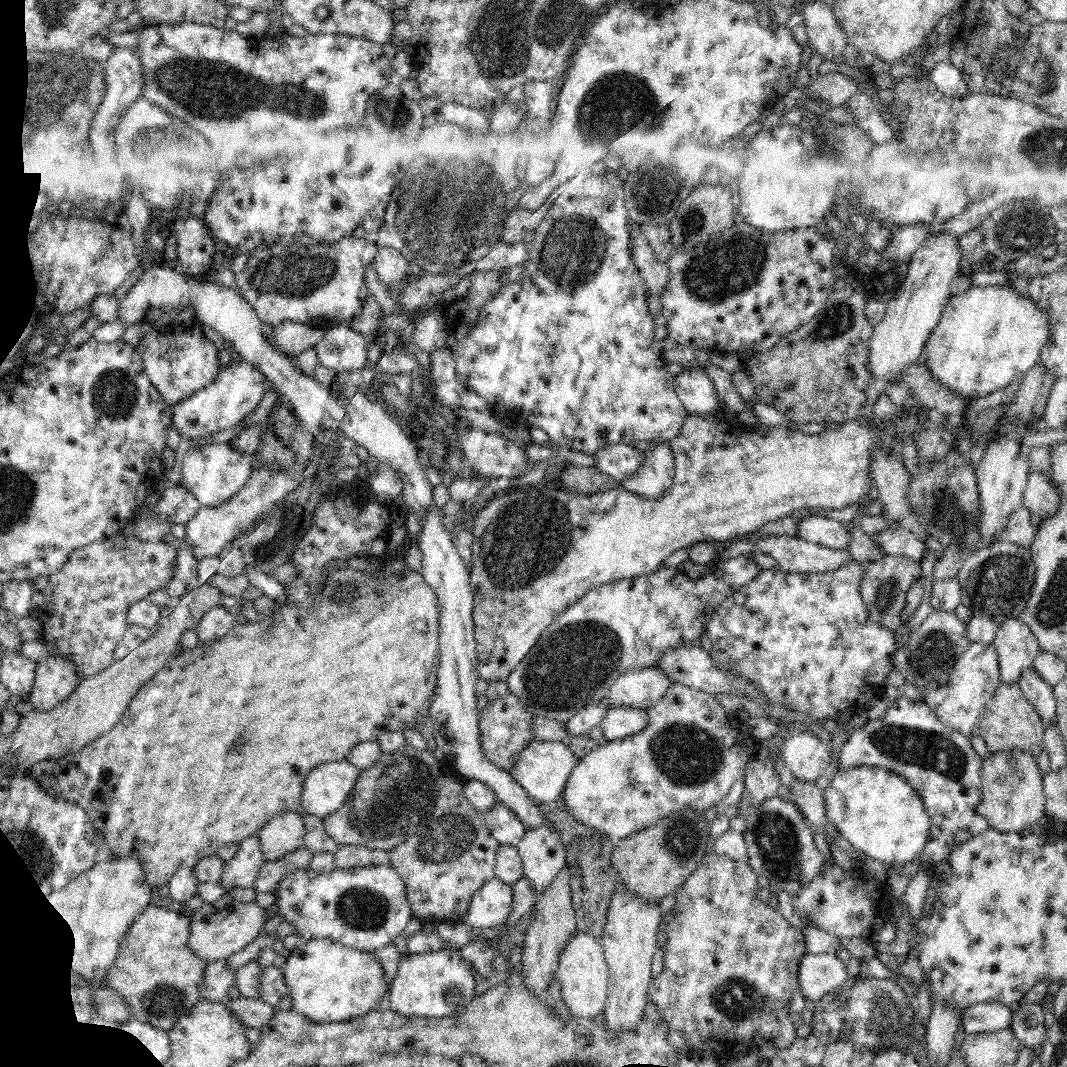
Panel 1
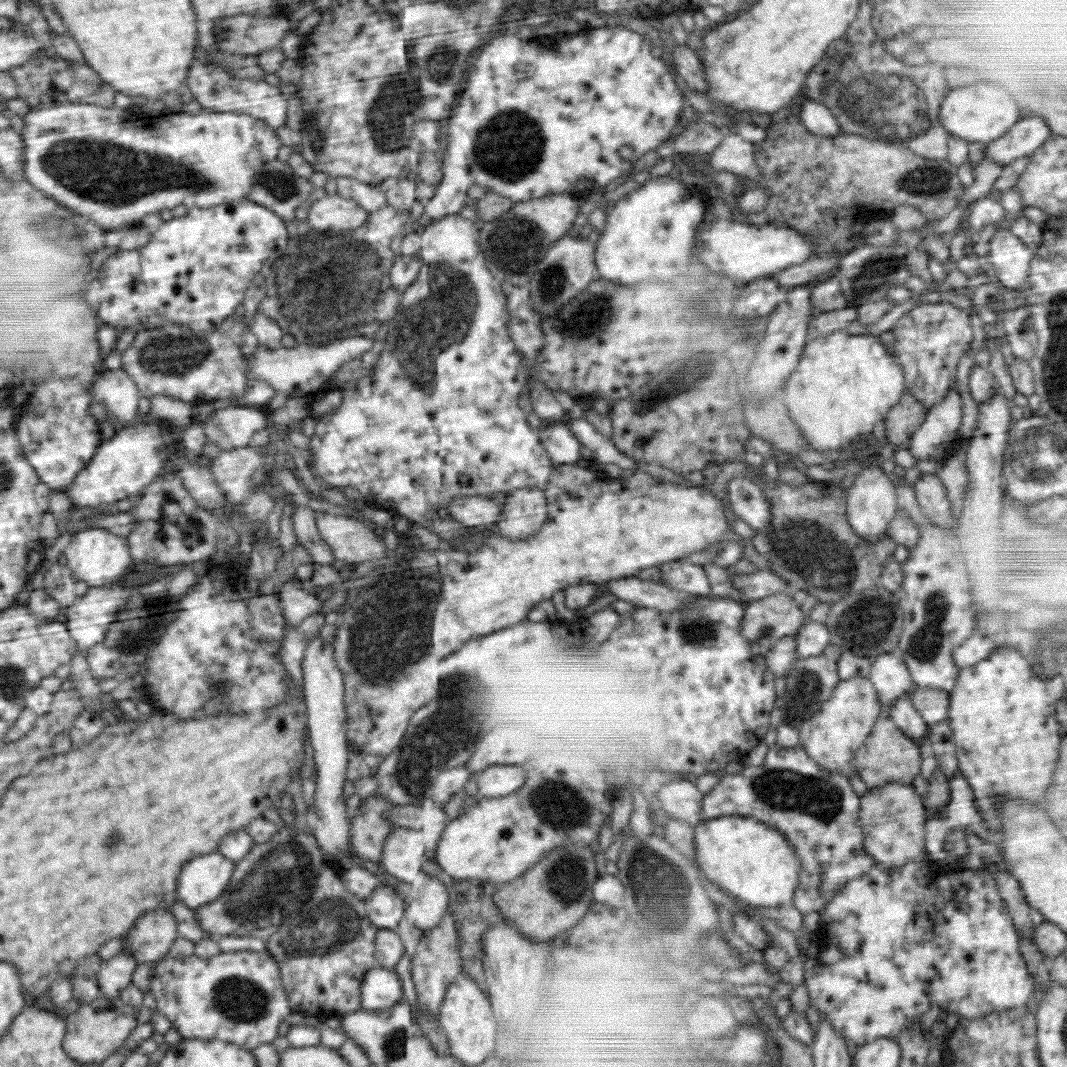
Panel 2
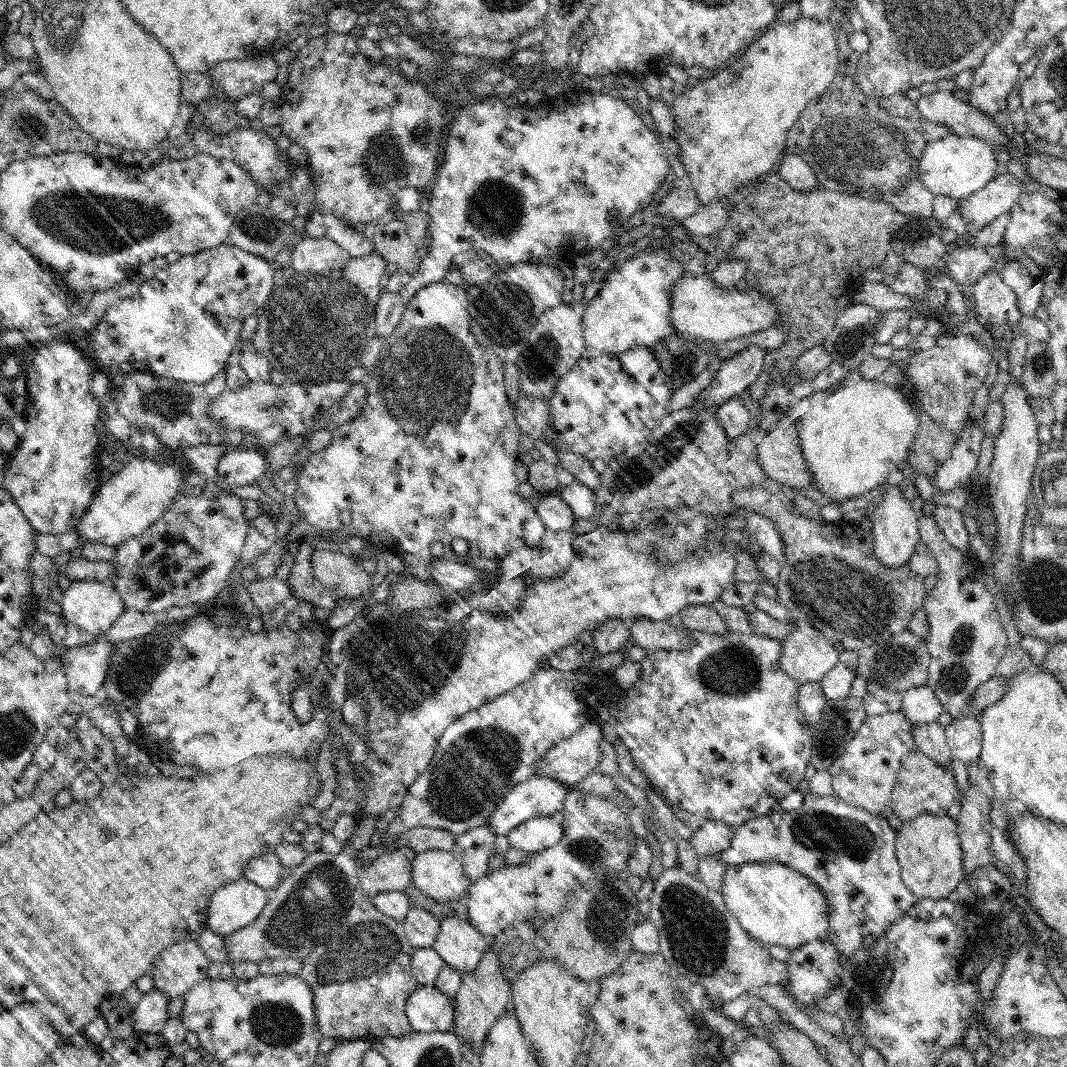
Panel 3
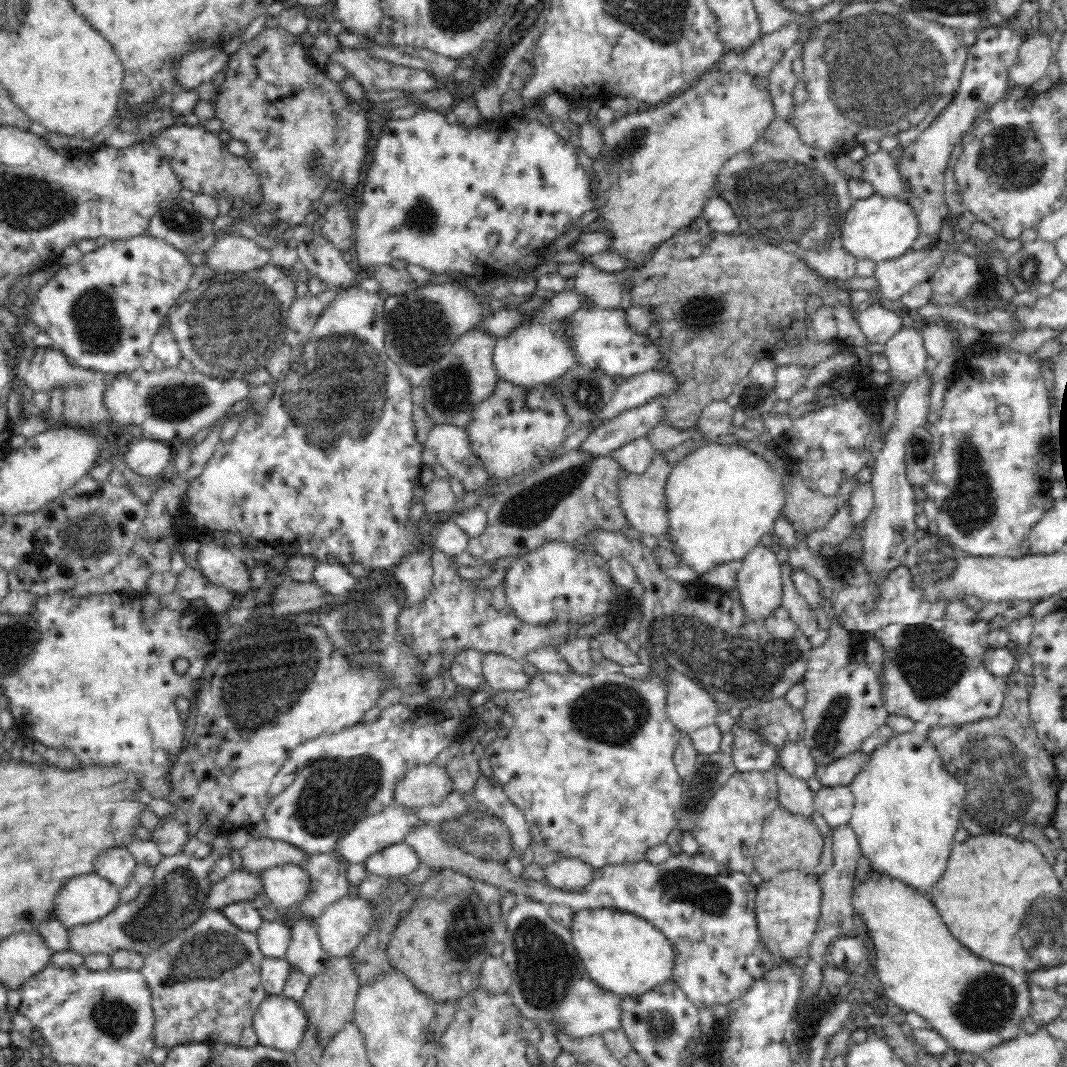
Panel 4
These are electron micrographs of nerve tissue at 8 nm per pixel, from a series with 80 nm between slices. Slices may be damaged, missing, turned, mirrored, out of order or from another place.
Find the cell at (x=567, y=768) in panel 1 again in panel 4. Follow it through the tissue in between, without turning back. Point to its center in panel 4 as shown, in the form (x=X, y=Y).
(x=286, y=887)

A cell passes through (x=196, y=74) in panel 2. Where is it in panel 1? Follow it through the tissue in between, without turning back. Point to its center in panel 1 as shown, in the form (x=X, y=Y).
(x=350, y=13)

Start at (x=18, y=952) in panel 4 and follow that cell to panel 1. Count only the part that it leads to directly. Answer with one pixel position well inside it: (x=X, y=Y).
(x=284, y=833)

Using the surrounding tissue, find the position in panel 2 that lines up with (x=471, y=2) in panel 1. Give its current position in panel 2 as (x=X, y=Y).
(x=360, y=74)

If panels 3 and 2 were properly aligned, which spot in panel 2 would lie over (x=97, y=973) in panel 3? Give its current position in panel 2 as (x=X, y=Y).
(x=60, y=941)

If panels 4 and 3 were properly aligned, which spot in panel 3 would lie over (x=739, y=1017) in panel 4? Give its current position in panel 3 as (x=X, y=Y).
(x=894, y=959)

